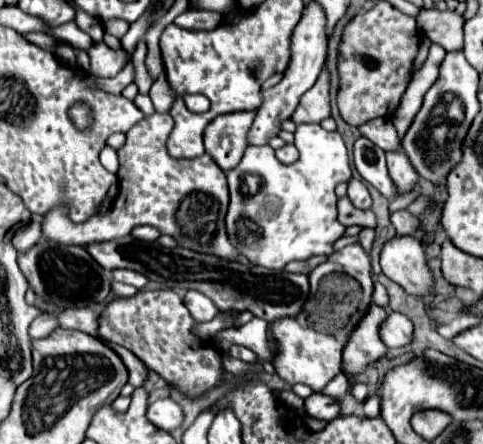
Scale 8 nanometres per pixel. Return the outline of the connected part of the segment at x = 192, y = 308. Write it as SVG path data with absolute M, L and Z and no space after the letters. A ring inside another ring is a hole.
M188 291L184 297L184 305L192 313L192 317L200 323L212 321L218 315L218 307L214 305L214 301L206 295L200 295L200 291Z

